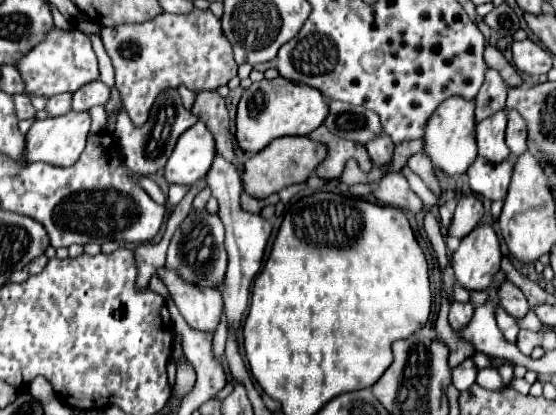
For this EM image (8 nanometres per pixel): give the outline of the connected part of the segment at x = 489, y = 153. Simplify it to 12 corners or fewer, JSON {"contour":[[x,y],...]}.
{"contour":[[505,113],[477,123],[479,155],[501,163],[505,143]]}

